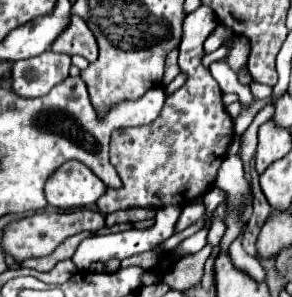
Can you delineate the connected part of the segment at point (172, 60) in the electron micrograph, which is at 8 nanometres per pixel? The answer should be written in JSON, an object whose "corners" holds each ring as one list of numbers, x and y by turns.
{"corners":[[172,50,166,58,166,74,162,80,162,86,168,86,176,76,178,76,180,68,178,68,178,50]]}

